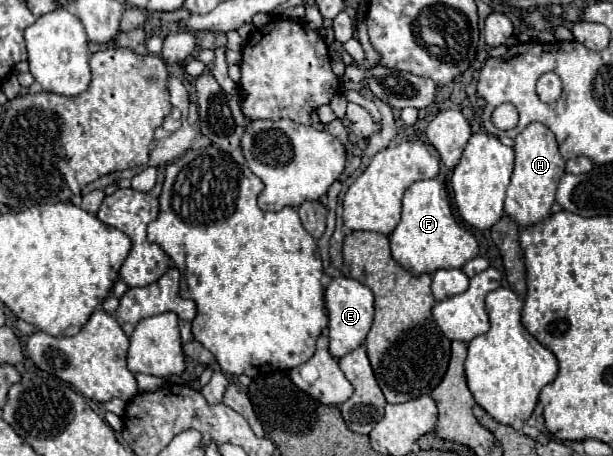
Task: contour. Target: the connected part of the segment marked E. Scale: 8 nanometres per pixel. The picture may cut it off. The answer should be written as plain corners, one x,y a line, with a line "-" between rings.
335,277
325,287
325,309
329,315
329,353
335,359
341,359
365,341
373,325
373,293
369,287
351,277

